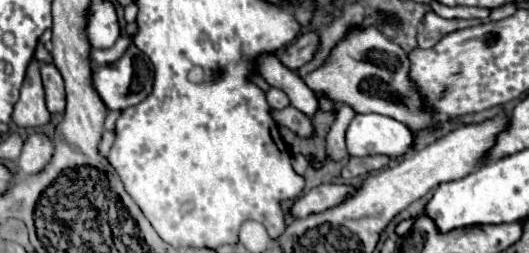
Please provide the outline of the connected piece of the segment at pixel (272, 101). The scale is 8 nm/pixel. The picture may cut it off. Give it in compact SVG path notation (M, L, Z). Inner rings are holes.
M270 88L270 90L266 92L266 100L268 100L268 104L270 104L272 108L276 108L276 110L286 108L286 106L290 104L288 96L286 96L282 90L278 90L278 88Z

